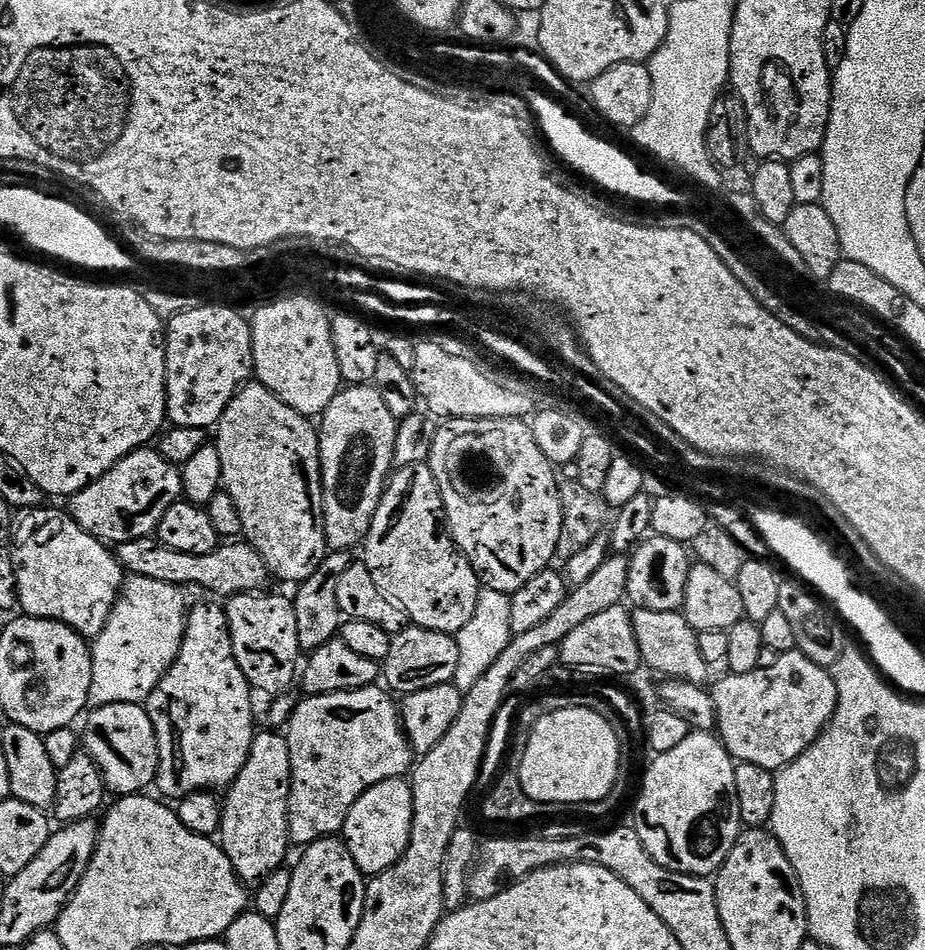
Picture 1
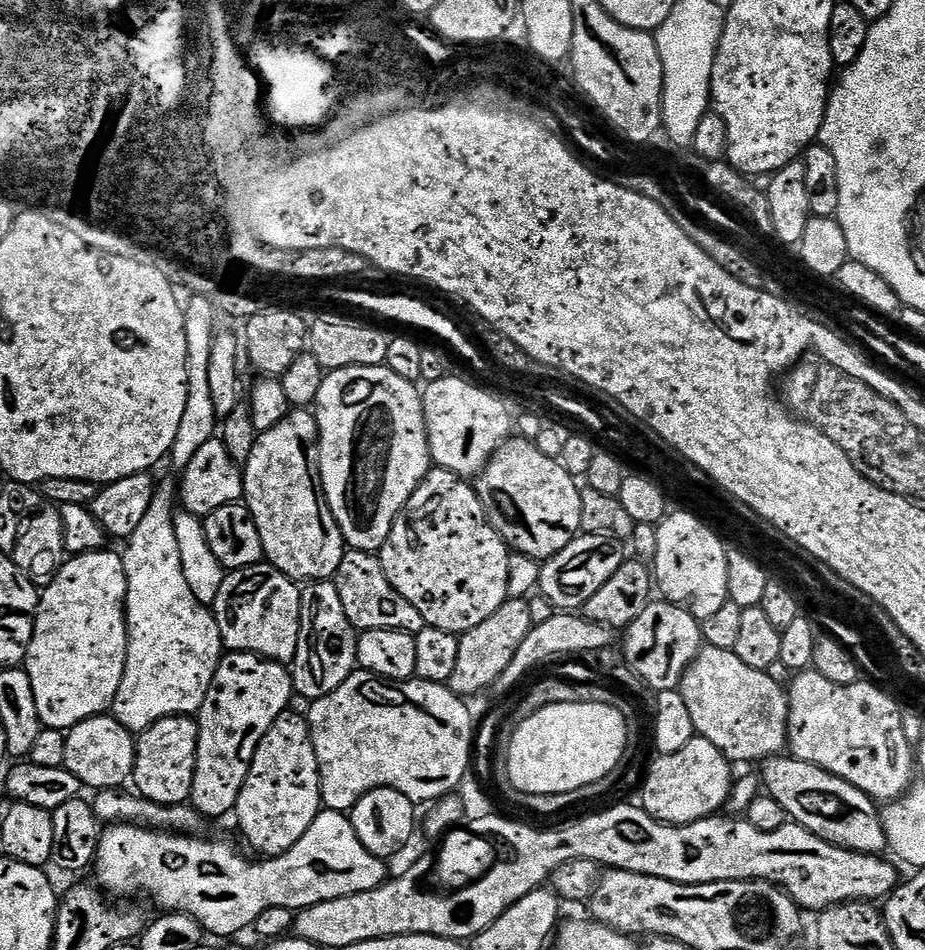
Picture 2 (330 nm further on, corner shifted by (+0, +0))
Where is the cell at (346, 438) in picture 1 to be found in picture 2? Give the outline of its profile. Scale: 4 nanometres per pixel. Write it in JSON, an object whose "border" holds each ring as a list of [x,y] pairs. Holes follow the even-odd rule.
{"border":[[[384,364],[334,368],[325,375],[322,390],[318,390],[314,415],[320,427],[320,477],[324,497],[342,530],[344,543],[358,552],[379,553],[400,511],[434,467],[421,389],[413,381],[398,378]]]}

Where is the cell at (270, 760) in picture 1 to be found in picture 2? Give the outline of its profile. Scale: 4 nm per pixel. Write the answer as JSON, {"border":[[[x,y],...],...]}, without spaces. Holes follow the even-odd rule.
{"border":[[[289,710],[266,730],[262,742],[258,742],[258,750],[252,759],[246,782],[238,794],[238,802],[234,809],[234,817],[240,823],[240,832],[248,839],[248,844],[261,857],[275,858],[286,854],[294,842],[310,830],[314,818],[322,810],[320,798],[320,771],[318,758],[314,754],[312,735],[308,729],[307,719],[303,715],[295,716],[295,711]]]}

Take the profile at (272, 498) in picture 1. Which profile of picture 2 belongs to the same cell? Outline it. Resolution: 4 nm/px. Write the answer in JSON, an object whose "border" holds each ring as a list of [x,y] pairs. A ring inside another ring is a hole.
{"border":[[[292,410],[289,411],[286,418],[282,418],[282,422],[278,422],[278,426],[259,433],[254,442],[254,450],[250,450],[250,458],[243,464],[242,471],[244,473],[244,494],[242,500],[243,503],[248,505],[250,514],[254,518],[254,526],[258,526],[258,538],[262,538],[264,560],[276,567],[279,572],[286,574],[291,580],[297,582],[332,580],[336,575],[338,566],[342,562],[346,545],[342,530],[338,526],[338,522],[334,518],[334,514],[324,497],[324,487],[322,486],[322,478],[320,477],[320,427],[318,426],[315,415],[308,410]]]}

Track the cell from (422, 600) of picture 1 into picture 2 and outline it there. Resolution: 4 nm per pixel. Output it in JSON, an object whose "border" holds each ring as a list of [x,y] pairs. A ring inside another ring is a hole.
{"border":[[[433,467],[414,490],[378,553],[390,586],[411,602],[429,628],[463,634],[509,600],[510,549],[465,477]]]}

